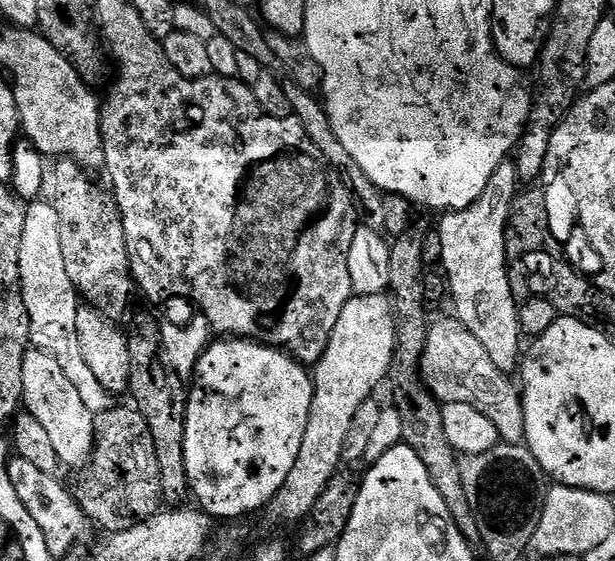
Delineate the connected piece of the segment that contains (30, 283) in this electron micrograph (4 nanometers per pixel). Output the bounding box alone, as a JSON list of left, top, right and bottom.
[20,200,112,416]

